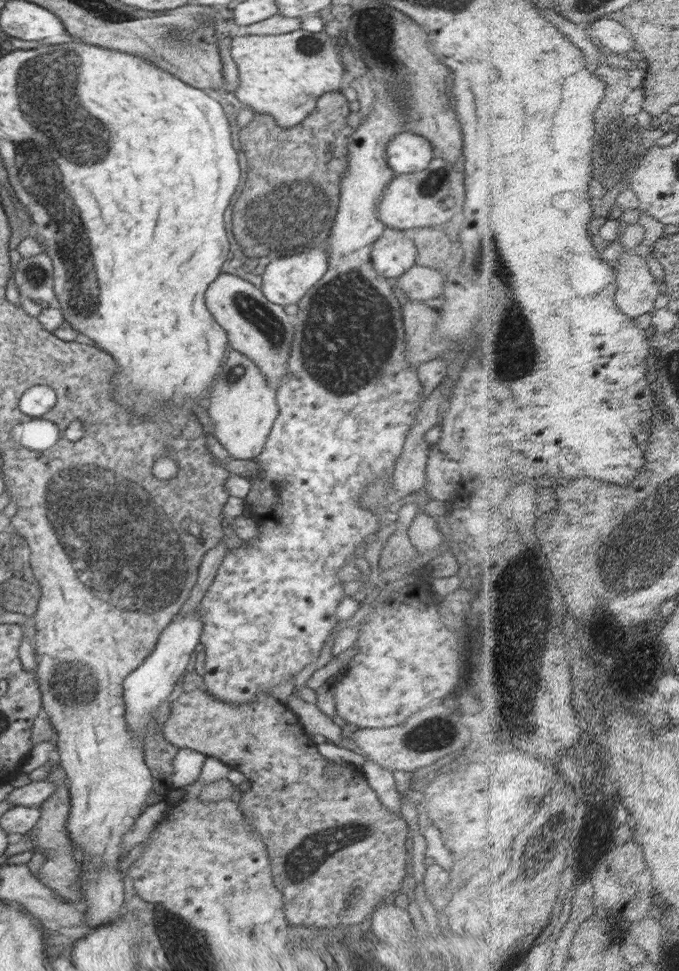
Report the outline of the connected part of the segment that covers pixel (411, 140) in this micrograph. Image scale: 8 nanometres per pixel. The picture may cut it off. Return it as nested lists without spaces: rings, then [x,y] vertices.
[[[406,131],[392,137],[385,150],[388,166],[396,175],[426,170],[435,155],[426,138]]]

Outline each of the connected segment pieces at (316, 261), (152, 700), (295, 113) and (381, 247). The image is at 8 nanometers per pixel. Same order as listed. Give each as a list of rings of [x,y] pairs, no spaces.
[[[326,246],[311,248],[302,254],[282,256],[273,260],[263,272],[261,291],[264,296],[274,304],[288,307],[297,304],[299,300],[310,290],[327,271],[329,267],[329,254]]]
[[[199,605],[186,615],[178,614],[172,618],[172,623],[161,632],[152,654],[123,680],[123,701],[125,702],[127,728],[137,734],[142,734],[142,738],[149,722],[156,716],[154,714],[156,708],[168,700],[178,678],[186,673],[190,654],[198,646],[202,625],[202,618],[199,618]]]
[[[301,28],[291,33],[270,36],[240,36],[232,40],[232,58],[238,64],[240,86],[236,96],[246,108],[256,110],[256,114],[272,116],[280,128],[288,129],[301,122],[314,110],[316,101],[325,92],[342,88],[342,74],[345,70],[334,40],[328,40],[326,32],[311,33]]]
[[[385,227],[372,245],[371,262],[389,281],[402,276],[417,259],[417,246],[409,231]]]

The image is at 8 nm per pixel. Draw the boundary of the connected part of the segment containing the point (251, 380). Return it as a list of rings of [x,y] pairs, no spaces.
[[[232,350],[215,378],[206,407],[214,425],[218,448],[226,449],[234,459],[254,460],[262,452],[274,421],[279,416],[276,396],[276,388],[266,382],[254,362]]]

